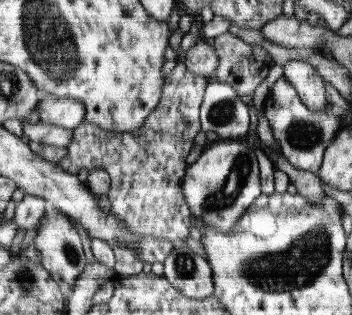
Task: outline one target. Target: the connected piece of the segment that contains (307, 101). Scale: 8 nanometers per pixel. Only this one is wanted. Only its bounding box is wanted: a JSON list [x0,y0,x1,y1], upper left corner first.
[282,61,330,112]

